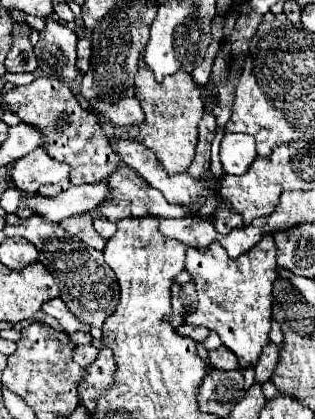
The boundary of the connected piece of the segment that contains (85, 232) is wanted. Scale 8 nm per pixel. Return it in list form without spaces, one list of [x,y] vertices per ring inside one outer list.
[[[81,213],[81,215],[73,215],[69,219],[63,219],[59,223],[67,233],[79,237],[85,245],[93,247],[93,249],[105,249],[105,239],[101,235],[97,235],[97,231],[93,229],[93,221],[91,221],[91,215],[87,213]]]

